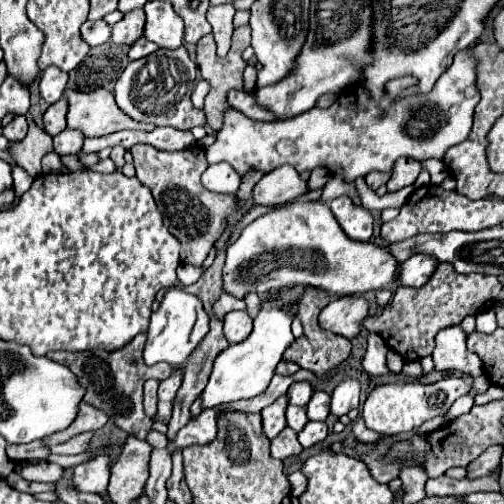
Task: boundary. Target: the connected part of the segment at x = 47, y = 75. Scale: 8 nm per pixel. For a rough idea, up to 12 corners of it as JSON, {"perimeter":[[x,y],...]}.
{"perimeter":[[51,66],[41,72],[39,94],[47,104],[63,96],[67,74]]}

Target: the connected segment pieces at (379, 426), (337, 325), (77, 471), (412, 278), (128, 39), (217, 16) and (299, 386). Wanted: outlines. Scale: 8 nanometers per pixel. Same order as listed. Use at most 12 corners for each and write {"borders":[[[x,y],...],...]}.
{"borders":[[[457,376],[435,384],[377,386],[365,400],[367,428],[415,432],[471,392]],[[341,296],[319,314],[325,330],[353,338],[369,314],[363,296]],[[109,454],[73,468],[77,492],[107,496]],[[413,254],[401,264],[399,286],[419,288],[429,282],[439,262]],[[143,10],[113,26],[115,44],[133,44],[143,34]],[[211,6],[207,20],[213,28],[219,56],[229,52],[235,8]],[[295,382],[287,390],[289,404],[305,406],[313,394],[309,382]]]}

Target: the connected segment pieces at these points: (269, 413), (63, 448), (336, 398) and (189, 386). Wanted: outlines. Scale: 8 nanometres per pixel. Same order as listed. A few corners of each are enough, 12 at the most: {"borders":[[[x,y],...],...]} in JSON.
{"borders":[[[287,398],[261,410],[263,434],[275,438],[285,424]],[[93,432],[73,436],[51,448],[53,454],[81,454],[93,440]],[[343,380],[331,396],[331,414],[339,416],[357,408],[359,386]],[[221,320],[195,348],[183,370],[169,440],[187,424],[189,406],[203,392],[217,352],[229,346]]]}

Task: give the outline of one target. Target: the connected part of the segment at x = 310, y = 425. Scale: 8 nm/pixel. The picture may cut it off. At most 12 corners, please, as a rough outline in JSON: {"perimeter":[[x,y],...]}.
{"perimeter":[[307,422],[299,442],[309,448],[327,436],[325,422]]}

